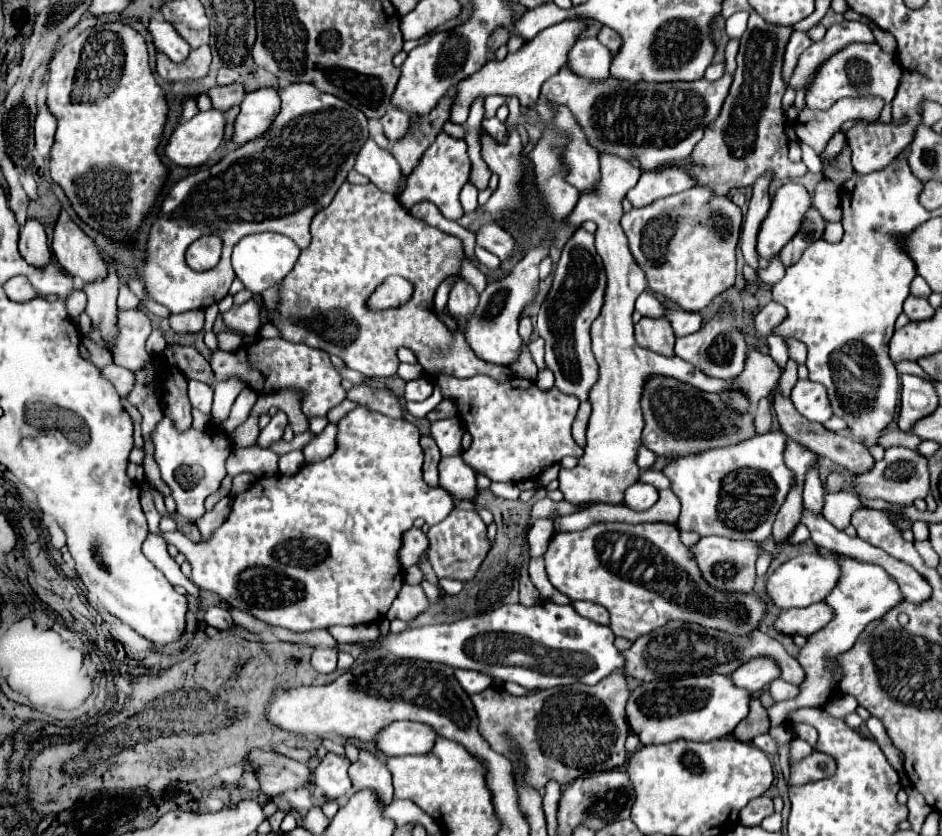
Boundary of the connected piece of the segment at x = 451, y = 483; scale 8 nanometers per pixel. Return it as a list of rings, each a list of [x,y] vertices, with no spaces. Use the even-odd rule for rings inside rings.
[[[461,455],[441,457],[439,461],[439,485],[459,499],[475,497],[475,471],[461,459]]]

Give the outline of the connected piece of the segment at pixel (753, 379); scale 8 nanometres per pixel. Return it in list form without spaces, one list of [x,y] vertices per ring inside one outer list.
[[[599,153],[601,163],[601,177],[593,185],[591,191],[581,191],[575,209],[563,219],[565,225],[581,225],[583,221],[591,219],[597,223],[595,231],[595,247],[597,255],[603,261],[605,275],[607,275],[607,287],[605,287],[605,303],[601,309],[601,315],[595,319],[591,327],[591,339],[593,339],[593,353],[599,363],[599,379],[589,391],[589,401],[593,405],[589,425],[587,425],[587,447],[583,457],[579,459],[579,465],[575,469],[561,469],[559,471],[559,489],[563,491],[565,499],[571,503],[621,503],[623,491],[637,483],[639,479],[639,467],[635,463],[637,449],[641,445],[641,431],[643,431],[643,417],[641,417],[641,395],[645,383],[655,377],[673,377],[677,381],[683,381],[687,385],[693,385],[701,391],[709,393],[723,393],[723,391],[741,391],[751,405],[757,405],[759,399],[767,397],[781,375],[781,369],[775,365],[775,361],[753,347],[747,349],[745,369],[741,375],[729,381],[717,381],[711,377],[705,377],[701,371],[691,367],[687,361],[679,357],[665,357],[659,353],[651,353],[649,349],[643,349],[637,345],[633,337],[633,321],[631,315],[635,311],[635,299],[645,291],[645,279],[643,271],[635,267],[635,259],[631,259],[631,253],[627,251],[627,237],[623,235],[623,229],[619,225],[619,219],[623,215],[621,201],[625,199],[627,191],[635,187],[639,181],[641,169],[633,167],[631,161],[617,157],[613,153]]]

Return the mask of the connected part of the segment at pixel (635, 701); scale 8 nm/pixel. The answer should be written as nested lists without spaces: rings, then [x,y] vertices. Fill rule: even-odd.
[[[693,675],[675,681],[651,681],[651,683],[641,683],[631,691],[627,701],[627,721],[631,731],[639,737],[643,745],[671,743],[677,739],[713,741],[731,735],[737,723],[747,717],[749,701],[751,701],[751,693],[737,689],[725,675]]]

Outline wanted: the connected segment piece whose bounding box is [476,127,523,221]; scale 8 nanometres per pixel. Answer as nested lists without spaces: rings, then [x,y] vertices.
[[[483,127],[479,129],[479,141],[481,141],[481,155],[483,161],[487,163],[487,167],[499,175],[499,187],[495,189],[495,193],[489,197],[484,205],[479,205],[477,212],[489,212],[495,221],[501,221],[507,213],[513,213],[515,209],[519,209],[521,205],[521,175],[523,175],[523,165],[521,165],[521,139],[515,131],[511,131],[509,139],[505,143],[497,143]]]

